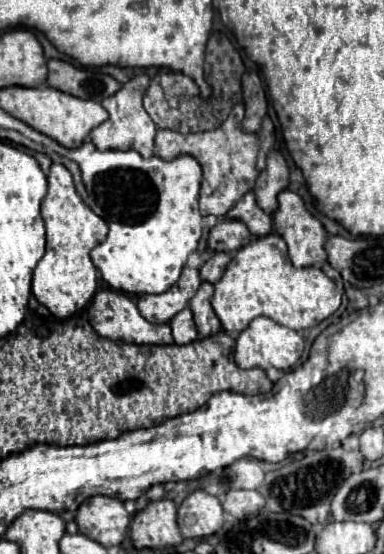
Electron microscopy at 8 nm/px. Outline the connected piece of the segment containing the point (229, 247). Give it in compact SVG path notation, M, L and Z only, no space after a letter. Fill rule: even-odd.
M221 219L213 231L209 231L209 249L235 253L251 241L249 229L237 219ZM213 237L213 239L211 239Z

